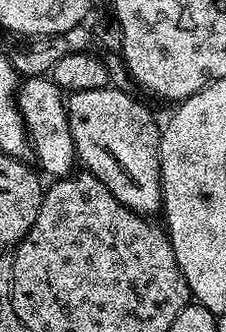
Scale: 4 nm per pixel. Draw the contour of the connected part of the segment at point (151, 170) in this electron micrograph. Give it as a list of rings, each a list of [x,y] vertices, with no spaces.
[[[109,86],[102,90],[82,90],[81,92],[74,92],[67,97],[68,125],[70,126],[70,138],[74,142],[76,159],[87,171],[93,172],[94,175],[108,187],[110,194],[114,194],[114,198],[118,198],[118,202],[122,202],[122,206],[126,206],[130,210],[141,214],[159,213],[164,203],[164,195],[162,194],[162,186],[160,185],[160,134],[162,128],[159,123],[156,125],[156,120],[152,117],[151,110],[148,109],[142,101],[135,100],[130,93],[124,91],[128,90],[120,86]]]

